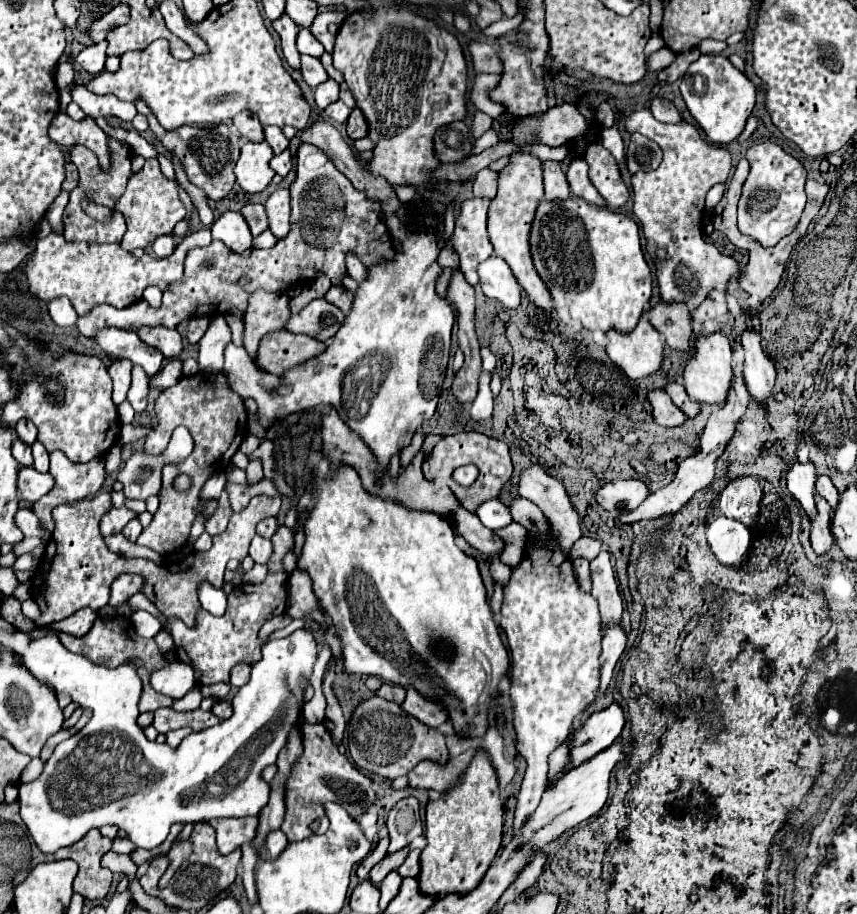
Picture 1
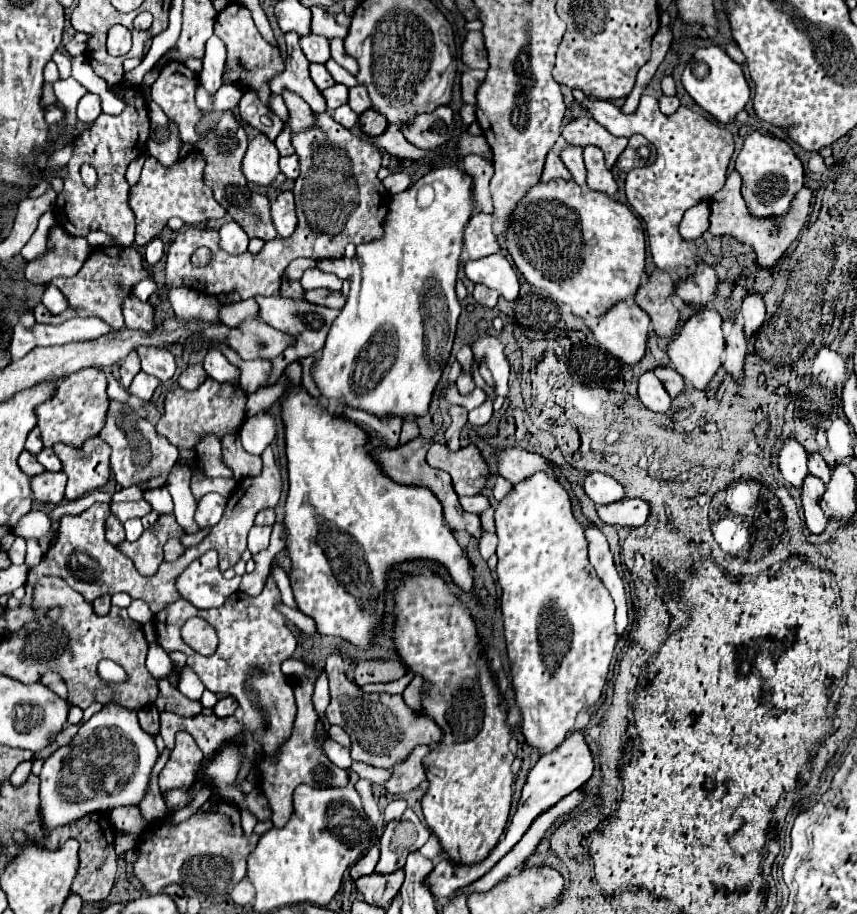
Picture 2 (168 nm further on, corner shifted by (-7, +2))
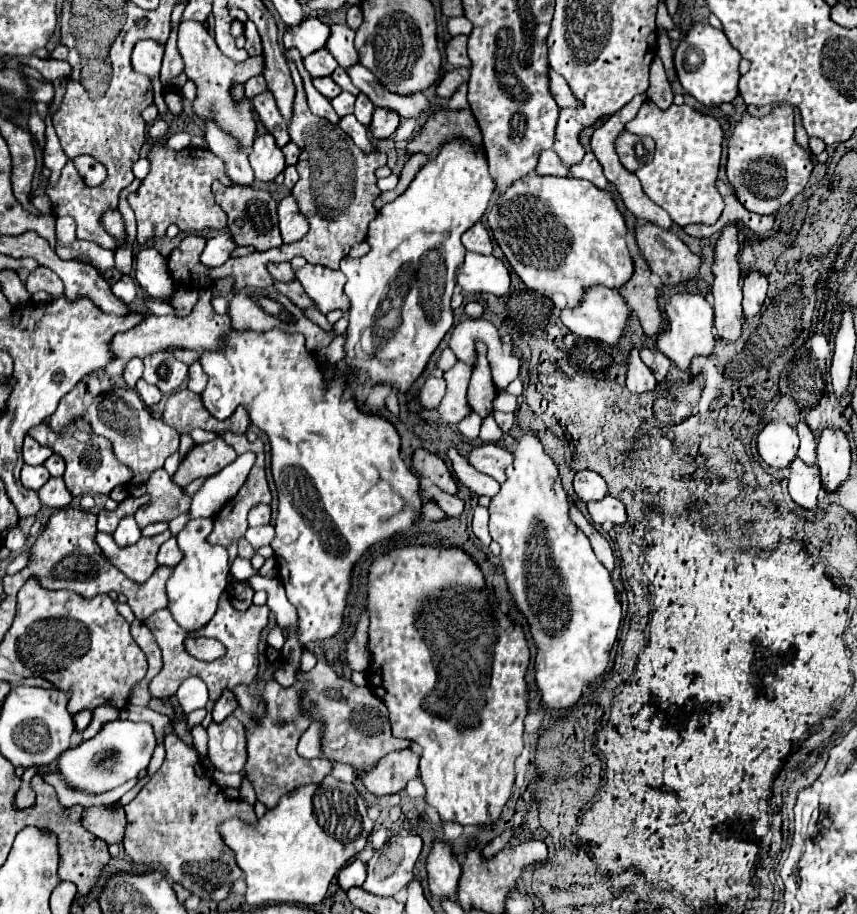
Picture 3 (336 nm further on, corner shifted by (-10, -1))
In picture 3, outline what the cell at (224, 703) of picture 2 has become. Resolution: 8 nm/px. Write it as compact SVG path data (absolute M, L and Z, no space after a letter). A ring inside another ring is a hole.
M224 690L220 700L216 702L216 706L212 708L212 718L214 722L222 722L226 716L230 716L234 710L238 708L238 702L234 698L234 694L230 690Z

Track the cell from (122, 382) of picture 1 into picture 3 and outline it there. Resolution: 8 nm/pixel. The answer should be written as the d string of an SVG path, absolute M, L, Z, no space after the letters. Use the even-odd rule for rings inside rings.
M132 358L128 364L126 364L126 368L124 368L124 380L126 380L126 384L128 384L128 388L134 388L136 386L136 382L140 380L140 376L142 376L142 360L140 358Z

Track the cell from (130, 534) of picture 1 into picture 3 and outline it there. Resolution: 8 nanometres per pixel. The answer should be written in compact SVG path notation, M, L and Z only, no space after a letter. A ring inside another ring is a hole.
M132 516L124 518L124 520L118 524L116 532L114 532L114 540L116 540L118 546L136 544L140 538L142 538L142 530L140 530L140 526L136 524L136 520L134 520Z

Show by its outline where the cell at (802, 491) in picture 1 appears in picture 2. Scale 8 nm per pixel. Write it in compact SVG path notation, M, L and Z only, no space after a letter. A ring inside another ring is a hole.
M785 439L781 449L777 451L775 467L781 471L783 479L793 487L801 489L801 481L805 479L807 471L807 451L795 439Z

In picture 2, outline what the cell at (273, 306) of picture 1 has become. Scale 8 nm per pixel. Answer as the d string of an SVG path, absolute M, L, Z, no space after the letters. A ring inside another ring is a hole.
M247 299L247 301L239 301L235 305L221 305L219 315L221 315L221 323L225 323L229 327L237 327L245 319L257 319L258 310L255 299Z

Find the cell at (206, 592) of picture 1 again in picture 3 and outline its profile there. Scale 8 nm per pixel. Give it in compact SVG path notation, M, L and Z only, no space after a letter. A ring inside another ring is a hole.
M196 518L176 535L177 543L184 552L184 560L174 568L174 574L168 578L166 592L168 592L168 608L174 620L186 630L198 630L212 620L218 606L218 598L226 588L228 553L223 546L210 546L207 542L213 527L212 518Z

